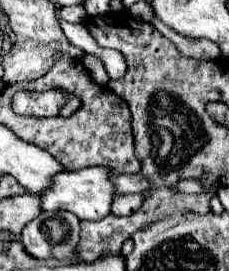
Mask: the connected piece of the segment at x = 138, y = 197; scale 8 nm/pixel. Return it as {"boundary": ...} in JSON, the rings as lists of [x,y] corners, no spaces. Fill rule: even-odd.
{"boundary":[[[149,189],[130,195],[117,195],[111,205],[111,213],[117,216],[129,216],[132,212],[138,210],[145,197],[149,193]]]}

